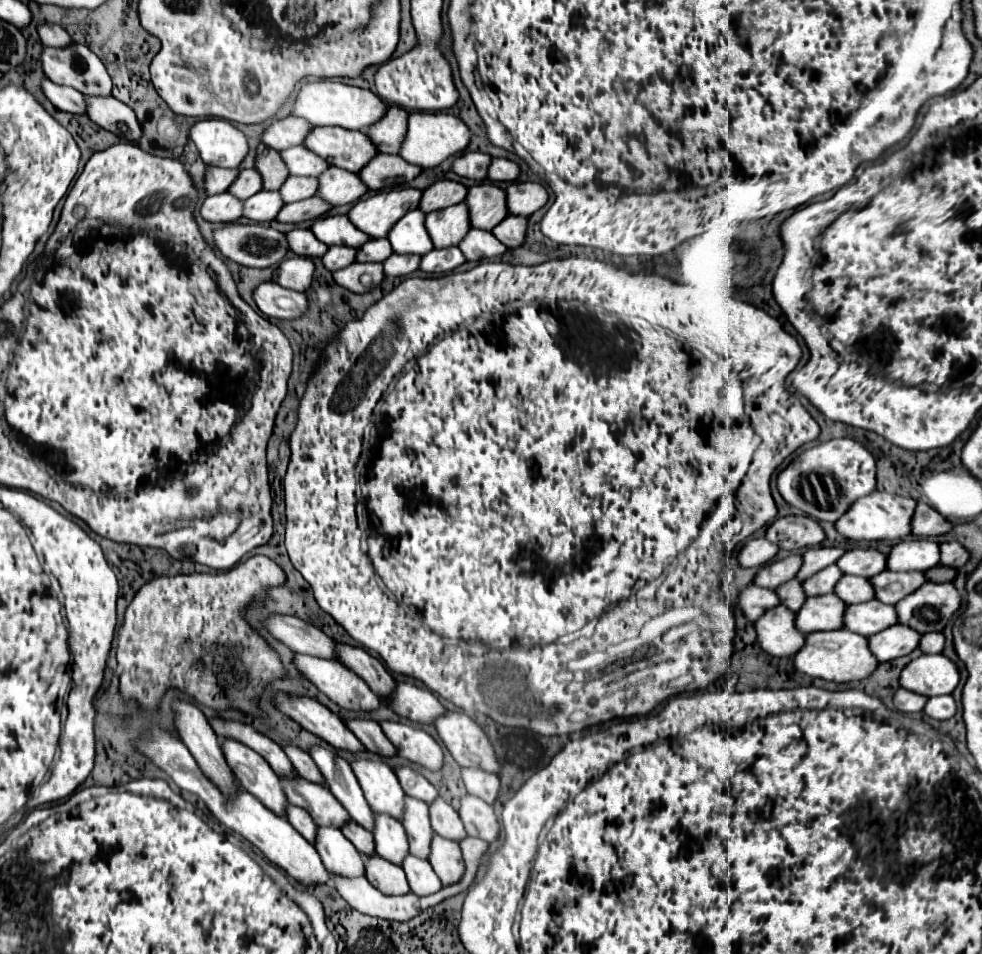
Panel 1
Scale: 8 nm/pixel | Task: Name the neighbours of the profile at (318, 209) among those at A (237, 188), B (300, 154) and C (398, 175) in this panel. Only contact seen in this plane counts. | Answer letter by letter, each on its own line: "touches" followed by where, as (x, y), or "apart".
A: apart
B: apart
C: apart

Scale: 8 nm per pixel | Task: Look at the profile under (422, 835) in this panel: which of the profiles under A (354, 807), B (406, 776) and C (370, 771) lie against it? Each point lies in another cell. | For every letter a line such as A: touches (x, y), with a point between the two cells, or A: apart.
A: apart
B: touches (417, 798)
C: touches (403, 807)

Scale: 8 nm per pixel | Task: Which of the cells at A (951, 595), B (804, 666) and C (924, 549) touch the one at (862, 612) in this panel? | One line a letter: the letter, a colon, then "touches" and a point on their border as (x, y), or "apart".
A: touches (896, 614)
B: touches (855, 632)
C: apart

